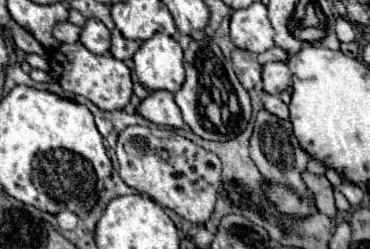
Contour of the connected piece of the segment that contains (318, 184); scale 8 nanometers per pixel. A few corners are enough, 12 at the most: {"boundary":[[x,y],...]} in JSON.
{"boundary":[[303,172],[319,206],[331,206],[333,188],[327,178]]}

